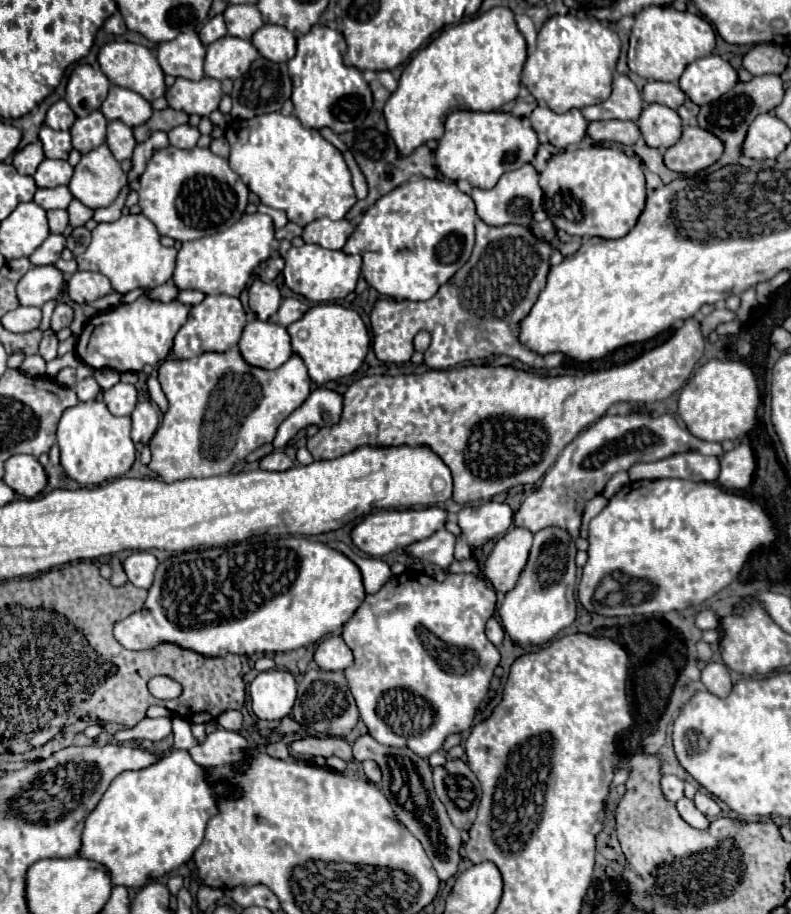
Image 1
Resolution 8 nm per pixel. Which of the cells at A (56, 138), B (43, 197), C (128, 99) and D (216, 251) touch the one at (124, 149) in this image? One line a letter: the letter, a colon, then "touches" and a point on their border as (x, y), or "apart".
A: apart
B: apart
C: touches (122, 122)
D: apart

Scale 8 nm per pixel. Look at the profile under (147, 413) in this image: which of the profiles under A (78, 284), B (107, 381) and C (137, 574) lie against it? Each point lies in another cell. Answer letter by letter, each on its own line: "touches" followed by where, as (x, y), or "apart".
A: apart
B: apart
C: apart

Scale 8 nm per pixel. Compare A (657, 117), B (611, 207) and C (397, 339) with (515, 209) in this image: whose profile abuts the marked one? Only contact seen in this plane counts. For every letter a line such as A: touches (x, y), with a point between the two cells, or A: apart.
A: apart
B: touches (539, 185)
C: touches (501, 225)

